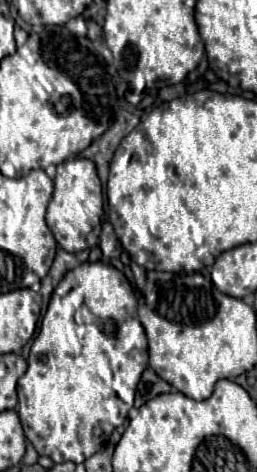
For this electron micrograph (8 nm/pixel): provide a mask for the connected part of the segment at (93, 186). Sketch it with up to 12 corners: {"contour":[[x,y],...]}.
{"contour":[[94,162],[58,166],[46,224],[66,252],[100,236],[102,184]]}

